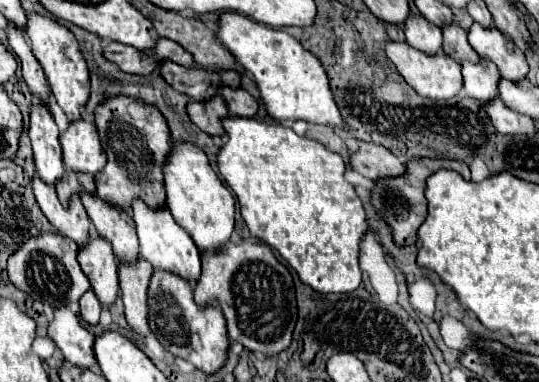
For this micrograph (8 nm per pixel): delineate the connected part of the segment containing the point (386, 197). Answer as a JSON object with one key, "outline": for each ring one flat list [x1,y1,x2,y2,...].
{"outline":[[414,158,406,162,404,176,386,176,384,180,376,180,370,190,370,202,378,214,390,228,392,238,398,246,414,246,416,244,416,230,426,220,426,198,424,198,424,184,426,178,436,170,456,170,464,176,464,180,470,180,470,168,462,160,434,160,434,158]]}

